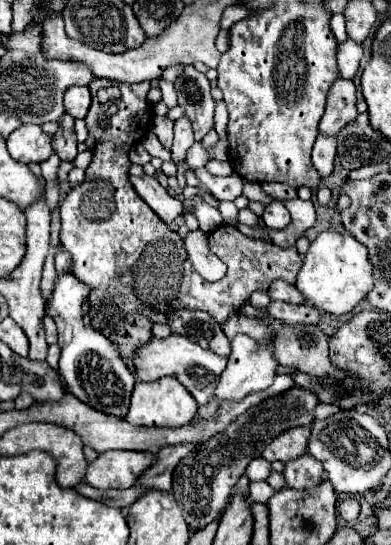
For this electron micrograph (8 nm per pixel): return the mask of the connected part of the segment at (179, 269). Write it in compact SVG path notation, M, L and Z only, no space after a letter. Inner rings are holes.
M99 78L89 84L93 104L85 116L85 124L89 134L97 138L97 144L93 148L93 160L85 170L87 180L71 190L59 204L61 246L73 256L73 274L91 286L91 324L115 340L125 364L133 370L133 352L147 344L147 340L153 336L151 320L143 316L143 308L149 306L163 314L179 308L203 310L221 324L221 320L227 320L231 312L237 312L255 290L267 292L273 280L281 278L289 284L295 284L297 272L303 266L303 258L295 246L283 250L273 242L247 238L231 224L221 224L209 234L209 238L213 254L227 264L227 276L213 284L203 280L193 270L181 236L173 232L139 198L129 180L131 162L127 152L135 138L145 136L151 126L153 110L147 104L149 82L127 84L111 80L111 84L119 86L123 96L117 100L117 112L109 118L109 128L97 126L103 106L95 100L97 90L107 88L109 80Z

